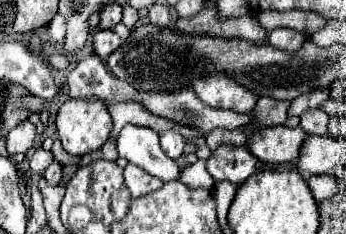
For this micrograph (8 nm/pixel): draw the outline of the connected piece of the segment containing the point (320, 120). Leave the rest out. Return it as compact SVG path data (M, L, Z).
M322 108L306 110L306 112L300 116L300 128L302 128L308 136L324 136L324 134L326 134L328 120L330 120L330 116L328 116Z

